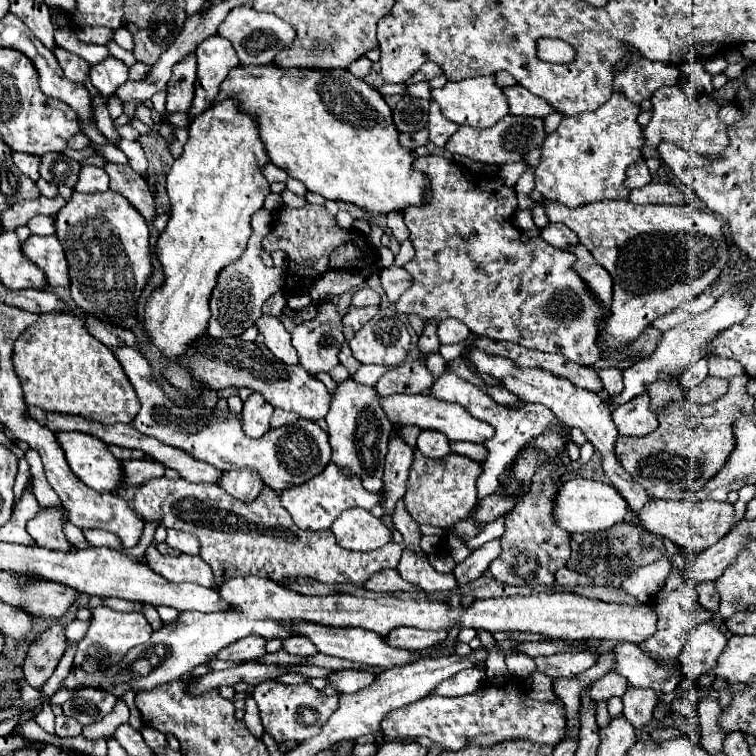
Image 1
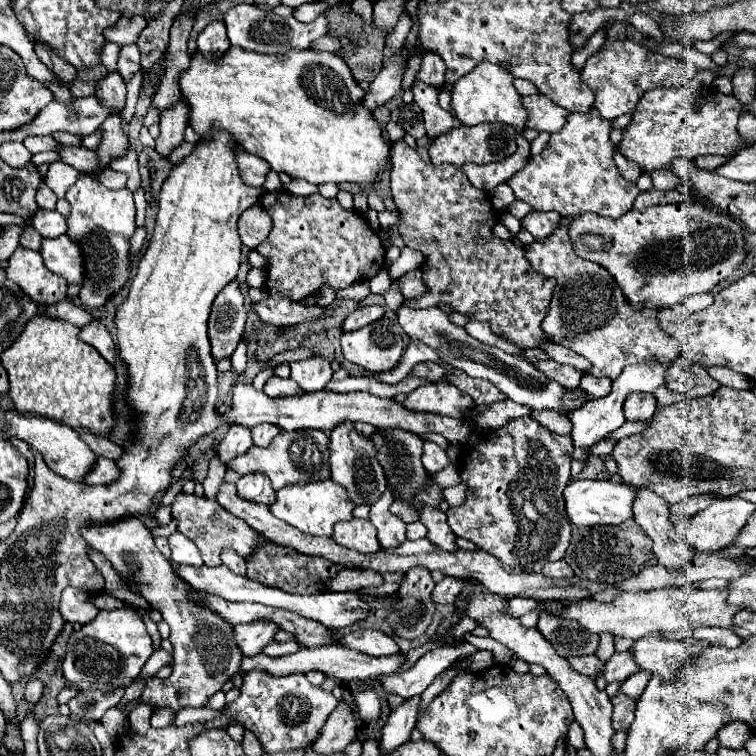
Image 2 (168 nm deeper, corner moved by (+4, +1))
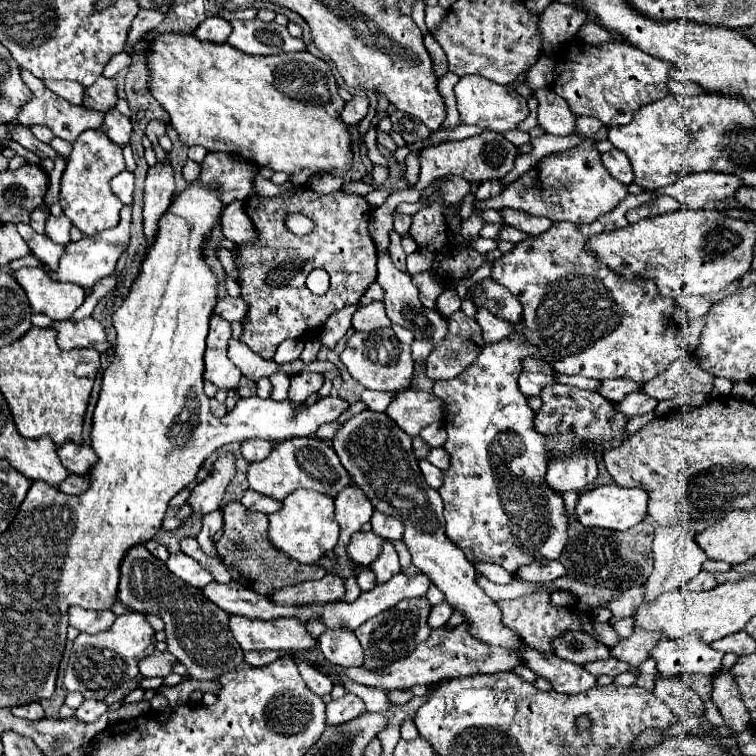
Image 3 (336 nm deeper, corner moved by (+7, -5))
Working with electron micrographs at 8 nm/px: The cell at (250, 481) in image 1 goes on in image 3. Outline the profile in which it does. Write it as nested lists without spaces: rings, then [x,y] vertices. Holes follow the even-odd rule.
[[[245,490],[243,498],[241,498],[241,504],[247,508],[247,510],[253,510],[253,512],[263,512],[263,514],[271,514],[275,510],[281,508],[281,502],[261,494],[261,492],[255,492],[255,490]]]

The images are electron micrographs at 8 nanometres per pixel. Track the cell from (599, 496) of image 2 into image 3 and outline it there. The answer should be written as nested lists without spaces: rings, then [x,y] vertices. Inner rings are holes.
[[[617,484],[611,486],[597,486],[593,490],[581,492],[579,500],[575,504],[575,518],[583,526],[599,526],[599,528],[611,528],[611,530],[627,530],[647,516],[647,494],[639,488],[621,488]]]

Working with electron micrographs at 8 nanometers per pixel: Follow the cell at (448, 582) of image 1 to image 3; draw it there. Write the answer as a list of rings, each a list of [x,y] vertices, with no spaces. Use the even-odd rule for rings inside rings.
[[[365,568],[357,576],[357,584],[363,592],[371,590],[377,584],[375,574],[368,570],[370,569]]]

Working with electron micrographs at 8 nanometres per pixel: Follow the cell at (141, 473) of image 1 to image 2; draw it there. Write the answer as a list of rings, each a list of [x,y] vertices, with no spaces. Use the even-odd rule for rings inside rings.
[[[98,458],[94,462],[92,472],[88,472],[88,476],[84,478],[84,482],[88,482],[91,485],[110,484],[116,476],[120,476],[120,470],[118,470],[116,462],[108,460],[108,458]]]

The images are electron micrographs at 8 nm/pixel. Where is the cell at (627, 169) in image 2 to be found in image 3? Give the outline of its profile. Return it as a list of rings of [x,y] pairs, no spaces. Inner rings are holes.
[[[613,148],[607,154],[601,154],[601,160],[605,164],[605,168],[611,172],[611,176],[615,176],[617,180],[621,180],[625,186],[629,186],[633,182],[633,170],[629,160],[625,158],[625,154],[621,154],[621,150]]]

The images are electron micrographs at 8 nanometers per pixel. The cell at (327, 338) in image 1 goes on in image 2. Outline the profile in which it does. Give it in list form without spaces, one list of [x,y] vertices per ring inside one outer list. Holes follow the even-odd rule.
[[[320,356],[310,358],[310,360],[302,360],[302,362],[292,362],[292,380],[304,390],[304,392],[314,392],[314,390],[322,390],[330,378],[332,378],[332,368],[326,360],[322,360]]]

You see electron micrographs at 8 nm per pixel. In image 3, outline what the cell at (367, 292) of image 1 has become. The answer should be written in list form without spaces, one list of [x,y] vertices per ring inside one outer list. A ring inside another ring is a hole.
[[[225,296],[225,298],[219,298],[217,300],[217,306],[215,306],[213,312],[215,314],[221,314],[229,322],[245,322],[247,312],[249,312],[249,306],[245,304],[243,298]]]

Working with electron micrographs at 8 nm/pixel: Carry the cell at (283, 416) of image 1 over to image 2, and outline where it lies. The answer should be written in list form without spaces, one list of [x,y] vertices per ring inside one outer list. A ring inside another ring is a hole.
[[[274,424],[256,426],[256,428],[252,430],[252,442],[254,442],[254,446],[264,448],[264,446],[268,446],[268,444],[272,442],[272,438],[274,438],[278,432],[280,432],[280,428],[274,428]]]

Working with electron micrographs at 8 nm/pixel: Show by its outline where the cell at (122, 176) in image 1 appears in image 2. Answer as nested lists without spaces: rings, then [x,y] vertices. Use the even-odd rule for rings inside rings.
[[[60,144],[58,146],[58,156],[60,156],[60,162],[80,170],[80,172],[92,172],[98,168],[98,160],[96,160],[96,154],[84,146],[64,146]]]

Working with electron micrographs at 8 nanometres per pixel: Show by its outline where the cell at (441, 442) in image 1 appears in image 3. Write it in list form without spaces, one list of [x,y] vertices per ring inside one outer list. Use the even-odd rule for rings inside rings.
[[[419,460],[419,468],[421,468],[423,476],[425,476],[425,482],[437,490],[441,486],[441,482],[443,482],[443,472],[437,466],[433,466],[431,462],[427,462],[427,460]]]

